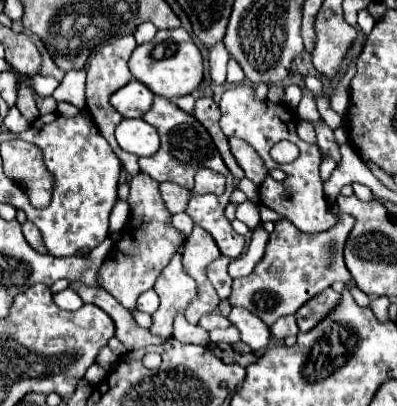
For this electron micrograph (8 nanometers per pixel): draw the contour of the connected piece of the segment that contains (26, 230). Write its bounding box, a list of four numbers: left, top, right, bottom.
[21,222,45,252]

